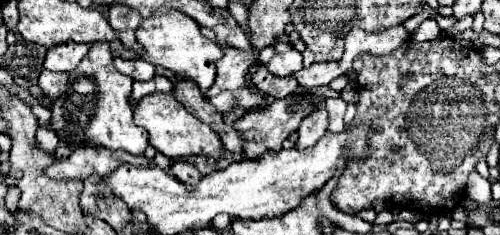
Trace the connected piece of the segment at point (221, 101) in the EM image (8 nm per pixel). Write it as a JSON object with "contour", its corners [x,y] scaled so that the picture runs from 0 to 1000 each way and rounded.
{"contour":[[[448,387],[448,396],[432,404],[432,413],[412,413],[412,421],[432,455],[432,481],[440,481],[440,489],[464,481],[464,464],[468,464],[468,447],[472,447],[468,404],[464,404],[460,387]]]}

